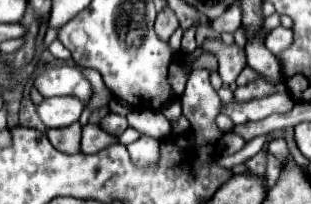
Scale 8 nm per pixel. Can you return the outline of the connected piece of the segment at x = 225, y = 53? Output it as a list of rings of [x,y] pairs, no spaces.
[[[205,39],[201,49],[207,51],[207,53],[213,53],[217,57],[217,61],[219,61],[219,75],[221,75],[225,85],[235,83],[237,75],[247,65],[245,51],[239,49],[235,43],[233,45],[225,45],[221,39]]]

